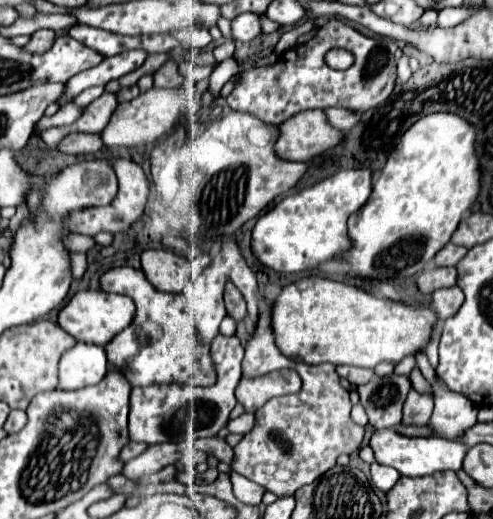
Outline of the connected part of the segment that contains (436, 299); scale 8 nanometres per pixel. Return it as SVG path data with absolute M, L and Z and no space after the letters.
M458 286L452 288L440 288L432 294L432 310L438 314L438 318L444 322L446 318L454 316L458 308L464 302L464 292Z

